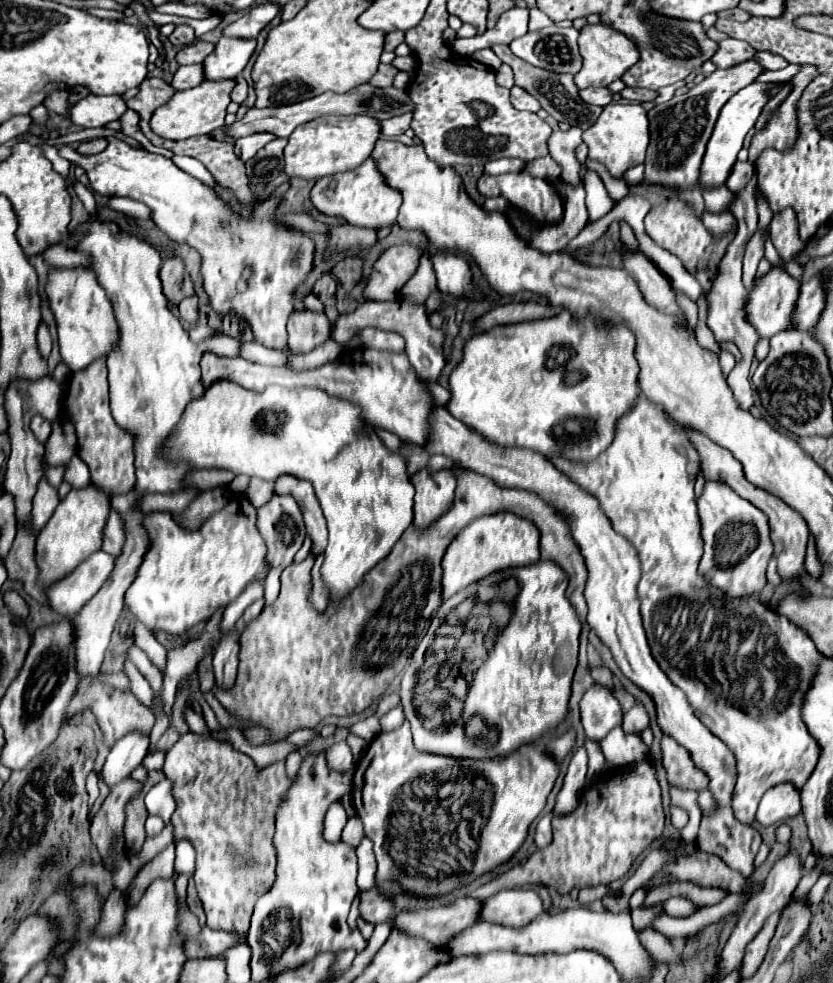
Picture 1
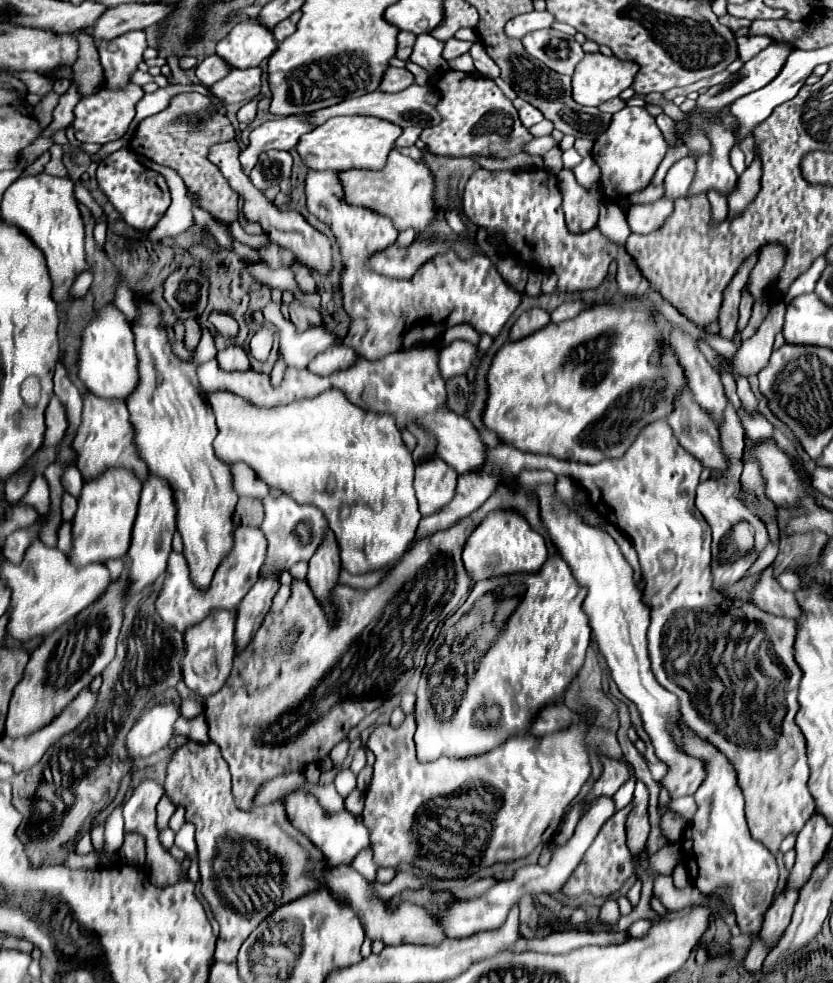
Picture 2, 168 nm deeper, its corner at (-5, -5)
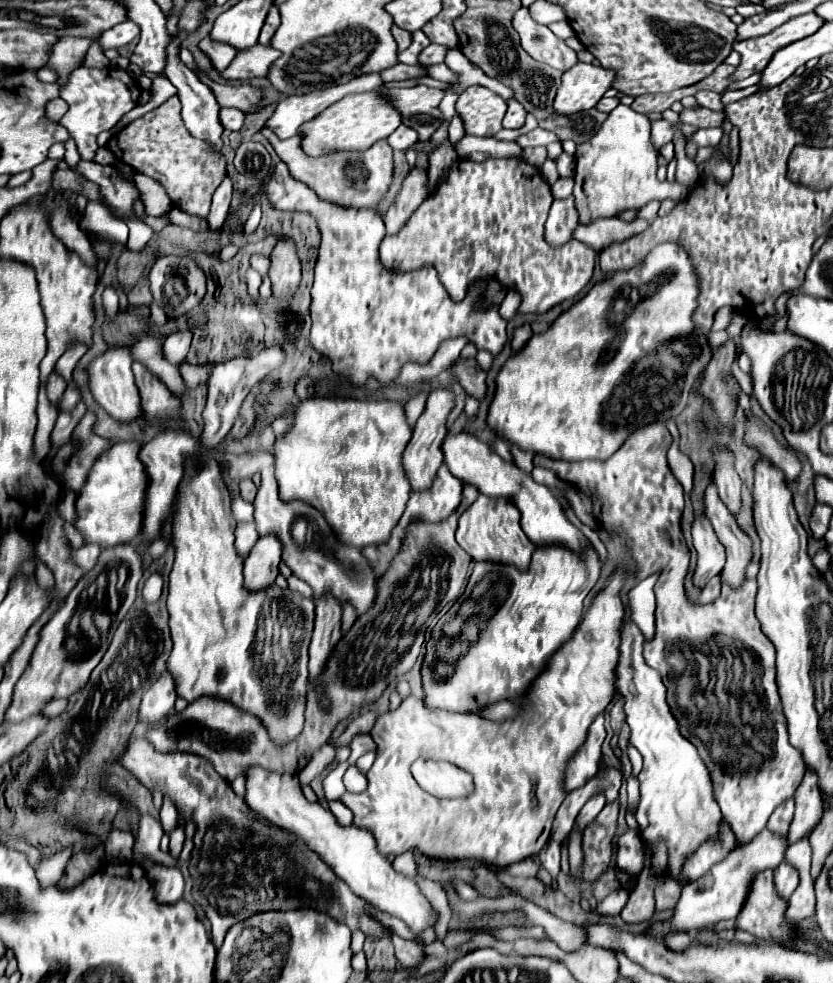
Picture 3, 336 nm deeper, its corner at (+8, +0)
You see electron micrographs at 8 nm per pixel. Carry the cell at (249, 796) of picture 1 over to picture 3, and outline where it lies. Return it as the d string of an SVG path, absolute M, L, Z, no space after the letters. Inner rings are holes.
M135 735L129 739L121 765L151 791L157 789L159 793L169 795L183 819L195 823L195 847L189 861L193 899L203 907L211 921L211 939L217 949L231 925L261 911L285 911L297 907L313 907L329 913L337 921L343 921L351 931L363 931L373 939L391 935L391 931L367 911L369 903L351 893L343 879L335 877L333 869L301 839L293 839L293 835L263 819L249 817L231 783L227 783L207 759L197 757L195 753L157 751L147 739Z

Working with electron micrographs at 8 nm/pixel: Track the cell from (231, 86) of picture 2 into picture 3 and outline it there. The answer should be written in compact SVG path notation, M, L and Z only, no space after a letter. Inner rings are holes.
M255 45L247 51L239 51L235 55L235 61L231 61L227 71L221 71L221 79L225 81L247 81L255 77L265 77L271 63L279 57L277 49L271 45Z

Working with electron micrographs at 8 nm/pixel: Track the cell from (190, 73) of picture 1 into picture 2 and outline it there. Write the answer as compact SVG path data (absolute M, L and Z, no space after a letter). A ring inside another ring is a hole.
M212 54L212 56L204 58L204 60L198 64L196 76L198 76L198 80L200 80L202 84L212 86L214 82L222 80L230 70L232 70L232 66L230 66L226 60L222 60L218 54Z

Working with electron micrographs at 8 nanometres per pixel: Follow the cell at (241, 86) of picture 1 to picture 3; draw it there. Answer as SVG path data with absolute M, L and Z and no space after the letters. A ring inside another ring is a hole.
M225 107L225 109L221 109L219 119L221 119L221 123L223 123L223 127L225 127L225 129L229 129L229 131L237 131L237 129L241 129L241 125L243 125L245 113L243 113L241 109Z

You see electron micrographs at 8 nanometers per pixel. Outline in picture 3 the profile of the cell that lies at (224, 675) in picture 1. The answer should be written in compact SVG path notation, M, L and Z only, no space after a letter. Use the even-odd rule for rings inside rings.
M265 535L259 537L259 541L255 543L255 547L251 549L251 553L245 559L245 571L243 571L243 585L247 585L247 589L251 589L251 593L255 593L255 589L267 589L267 585L275 583L275 577L279 575L279 565L281 561L281 543L277 541L275 535Z

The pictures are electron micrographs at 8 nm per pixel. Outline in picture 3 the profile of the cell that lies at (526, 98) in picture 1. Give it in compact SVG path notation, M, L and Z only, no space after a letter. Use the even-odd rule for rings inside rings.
M507 99L507 113L503 119L503 127L507 127L507 129L521 127L525 123L525 115L527 115L527 111L523 109L521 103L517 103L515 99Z

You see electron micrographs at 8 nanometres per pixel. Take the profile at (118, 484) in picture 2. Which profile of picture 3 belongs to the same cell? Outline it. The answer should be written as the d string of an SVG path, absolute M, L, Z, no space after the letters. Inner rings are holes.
M123 441L115 443L105 455L101 455L75 499L75 529L83 535L85 543L97 543L101 549L123 543L133 543L141 529L143 499L147 487L147 475L137 459L139 443Z

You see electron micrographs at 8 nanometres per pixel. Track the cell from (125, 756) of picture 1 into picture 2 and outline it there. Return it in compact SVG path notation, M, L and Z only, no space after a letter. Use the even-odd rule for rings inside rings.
M170 700L164 704L152 706L128 732L128 750L132 758L150 756L164 746L168 746L174 736L174 722L180 716L180 704Z

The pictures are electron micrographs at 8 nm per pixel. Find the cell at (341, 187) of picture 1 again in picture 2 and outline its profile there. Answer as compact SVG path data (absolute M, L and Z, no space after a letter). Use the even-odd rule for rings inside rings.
M308 170L304 194L308 212L328 224L338 242L342 254L338 290L344 310L350 316L344 346L356 350L360 358L376 360L392 352L408 352L420 344L434 344L444 330L456 324L470 324L476 332L498 338L504 324L522 302L522 294L508 286L502 276L498 276L494 264L482 254L462 262L450 252L448 256L432 258L408 280L382 282L382 276L368 268L368 258L396 242L398 230L392 226L392 220L358 206L348 206L342 200L344 194L336 174L328 170Z

